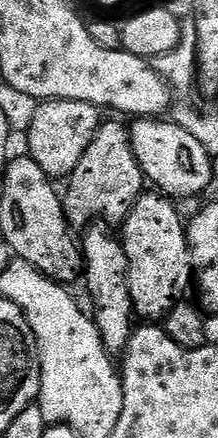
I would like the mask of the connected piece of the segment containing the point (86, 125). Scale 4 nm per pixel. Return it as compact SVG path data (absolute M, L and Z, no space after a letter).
M47 100L38 103L35 119L31 121L27 133L29 148L27 155L51 178L67 178L79 166L79 158L83 158L87 146L91 146L91 138L95 138L95 130L101 125L102 113L93 104L75 102L74 100Z

